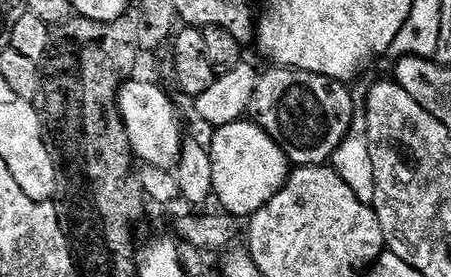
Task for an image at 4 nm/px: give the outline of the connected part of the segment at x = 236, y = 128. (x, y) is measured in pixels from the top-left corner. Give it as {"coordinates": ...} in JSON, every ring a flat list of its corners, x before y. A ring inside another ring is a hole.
{"coordinates":[[239,120,219,126,213,131,214,139,208,142,212,160,213,197,223,211,239,220,249,219,260,208,264,208,282,190,290,176,292,163,286,153,255,122]]}

